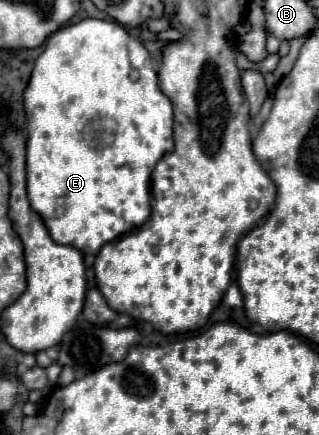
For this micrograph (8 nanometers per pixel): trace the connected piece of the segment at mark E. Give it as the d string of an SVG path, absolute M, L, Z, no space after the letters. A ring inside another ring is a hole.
M86 18L76 24L68 24L54 32L44 52L36 58L32 76L28 80L28 86L24 90L24 112L26 112L26 172L28 172L28 200L30 208L40 214L44 220L50 236L58 244L74 246L82 254L96 254L106 242L142 226L150 218L150 174L156 166L156 162L166 154L172 152L174 140L172 140L172 104L162 94L158 86L158 76L152 66L152 58L148 50L114 20L96 20Z

